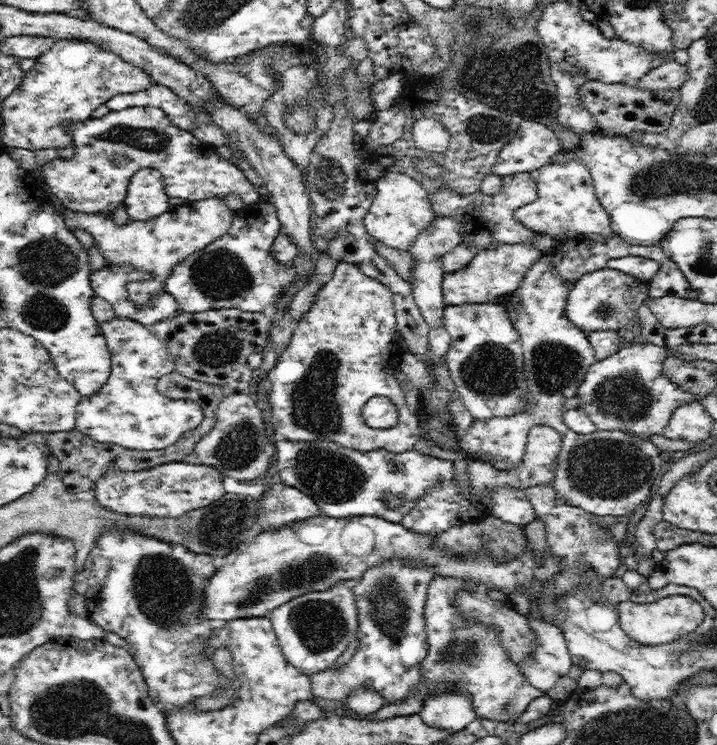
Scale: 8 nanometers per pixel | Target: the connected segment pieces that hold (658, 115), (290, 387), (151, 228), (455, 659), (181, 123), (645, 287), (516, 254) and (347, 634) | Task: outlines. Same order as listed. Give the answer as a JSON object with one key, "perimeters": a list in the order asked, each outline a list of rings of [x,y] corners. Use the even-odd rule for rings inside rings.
{"perimeters":[[[[598,80],[584,83],[578,90],[581,107],[594,117],[594,130],[602,135],[622,135],[630,132],[663,133],[672,122],[681,100],[678,88],[643,90],[636,82],[602,83]]],[[[339,262],[336,265],[332,278],[326,282],[324,286],[315,294],[315,300],[310,307],[310,312],[304,315],[304,318],[297,324],[296,330],[282,354],[279,354],[274,367],[267,372],[267,380],[271,383],[268,390],[268,400],[271,403],[274,416],[277,417],[278,436],[292,442],[304,442],[304,440],[331,440],[338,446],[354,449],[360,452],[370,452],[372,450],[386,449],[388,452],[402,453],[406,450],[414,449],[414,444],[422,437],[419,432],[420,416],[412,413],[406,400],[404,392],[398,385],[398,380],[394,377],[394,372],[400,368],[404,349],[398,342],[397,320],[395,316],[394,297],[392,291],[382,284],[380,281],[366,276],[355,264],[349,262]],[[372,398],[388,398],[399,410],[398,422],[389,429],[371,429],[366,425],[364,417],[362,417],[362,408]]],[[[212,197],[188,201],[186,205],[172,207],[147,221],[130,219],[130,222],[122,225],[116,225],[106,213],[82,213],[70,209],[60,213],[72,231],[79,228],[92,234],[93,242],[105,258],[106,266],[131,266],[141,274],[149,274],[149,279],[141,278],[127,284],[128,299],[139,304],[140,308],[146,308],[154,296],[165,289],[166,278],[170,276],[174,266],[228,232],[236,211],[230,209],[222,197]]],[[[436,577],[430,582],[424,610],[429,650],[425,662],[420,664],[420,673],[422,673],[420,684],[418,684],[416,692],[406,696],[404,700],[386,702],[380,710],[376,711],[377,720],[388,720],[388,718],[397,716],[416,714],[423,709],[424,699],[429,694],[439,693],[440,691],[462,691],[466,697],[472,699],[472,707],[476,711],[476,717],[488,719],[491,723],[494,721],[514,723],[519,721],[520,715],[526,710],[530,702],[539,696],[546,696],[539,688],[528,683],[518,666],[510,661],[506,649],[500,644],[499,630],[495,626],[483,624],[483,622],[467,622],[459,613],[455,601],[456,595],[460,590],[472,592],[475,586],[482,585],[475,585],[472,581],[462,581],[458,578],[448,579],[446,577]]],[[[154,84],[134,94],[118,94],[107,104],[111,111],[125,110],[132,106],[160,108],[179,129],[192,132],[196,128],[196,114],[185,101],[166,85]]],[[[604,267],[603,269],[583,274],[574,281],[568,298],[566,298],[566,317],[578,329],[586,332],[615,330],[622,327],[634,328],[637,311],[650,296],[650,285],[640,282],[632,275],[624,274],[620,270]]],[[[497,244],[482,249],[466,266],[454,273],[445,273],[442,279],[443,301],[446,305],[470,303],[484,304],[496,297],[514,292],[522,282],[526,271],[545,253],[530,244]]],[[[340,582],[330,590],[296,597],[271,612],[271,623],[288,663],[308,676],[327,672],[356,638],[358,607],[354,601],[352,583]]]]}

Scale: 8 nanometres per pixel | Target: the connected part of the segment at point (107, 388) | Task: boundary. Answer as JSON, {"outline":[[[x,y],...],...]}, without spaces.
{"outline":[[[114,317],[101,322],[101,327],[111,354],[111,375],[96,394],[80,399],[75,428],[98,442],[113,442],[134,450],[160,450],[174,444],[182,433],[194,430],[203,419],[199,403],[171,399],[157,389],[159,378],[175,370],[166,343],[130,318]]]}

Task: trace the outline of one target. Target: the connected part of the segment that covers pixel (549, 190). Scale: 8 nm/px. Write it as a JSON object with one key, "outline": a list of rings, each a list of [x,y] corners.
{"outline":[[[577,156],[558,164],[550,161],[535,176],[538,196],[534,202],[514,210],[516,221],[535,233],[549,234],[552,238],[586,233],[613,234],[610,217],[595,194],[591,174]]]}

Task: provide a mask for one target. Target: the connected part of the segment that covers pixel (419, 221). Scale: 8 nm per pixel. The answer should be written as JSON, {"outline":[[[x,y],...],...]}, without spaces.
{"outline":[[[388,171],[385,176],[375,181],[375,197],[363,220],[366,230],[377,241],[386,243],[386,246],[408,250],[418,234],[426,230],[436,218],[430,207],[426,189],[410,176],[393,171]]]}

